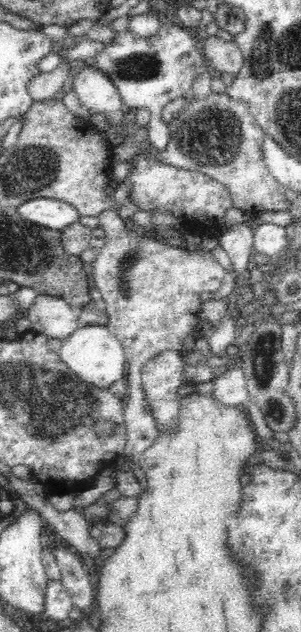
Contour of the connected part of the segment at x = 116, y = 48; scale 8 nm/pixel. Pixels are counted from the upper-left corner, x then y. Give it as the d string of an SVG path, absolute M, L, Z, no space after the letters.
M176 20L162 24L149 38L138 37L128 30L118 32L115 34L115 42L87 64L97 65L114 80L125 110L135 107L146 108L150 112L149 124L145 131L151 149L156 154L167 148L170 137L168 126L161 118L162 108L178 97L189 99L192 96L193 77L206 69L210 70L201 48L196 46L196 39L192 38Z

